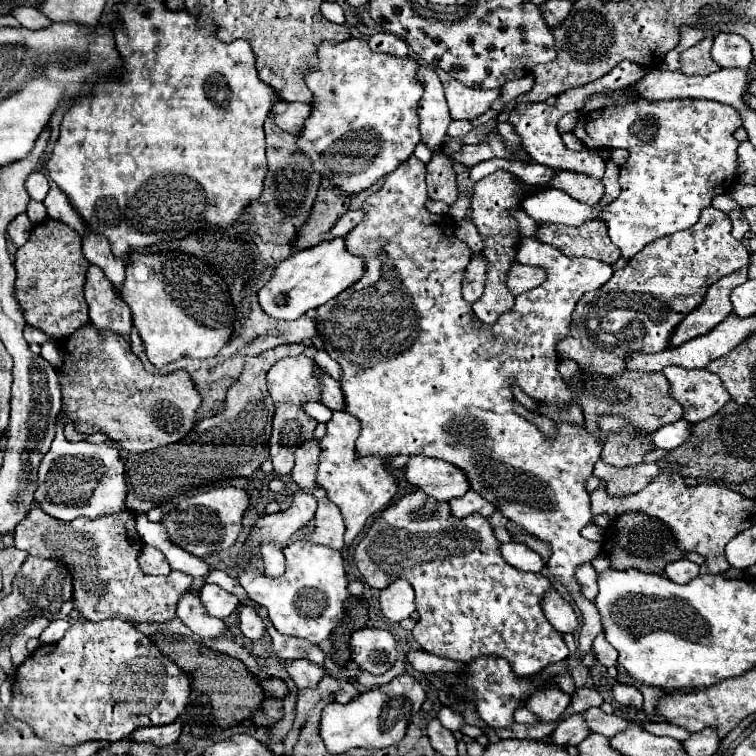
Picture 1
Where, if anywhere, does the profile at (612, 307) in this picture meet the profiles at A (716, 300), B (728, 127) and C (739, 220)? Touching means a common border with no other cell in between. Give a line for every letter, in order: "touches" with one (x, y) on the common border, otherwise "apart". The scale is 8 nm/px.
A: touches (701, 301)
B: touches (671, 234)
C: touches (731, 229)

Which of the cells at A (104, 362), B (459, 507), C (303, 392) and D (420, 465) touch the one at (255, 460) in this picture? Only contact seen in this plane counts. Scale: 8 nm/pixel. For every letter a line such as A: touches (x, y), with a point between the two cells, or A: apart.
A: touches (159, 447)
B: apart
C: touches (272, 400)
D: apart

